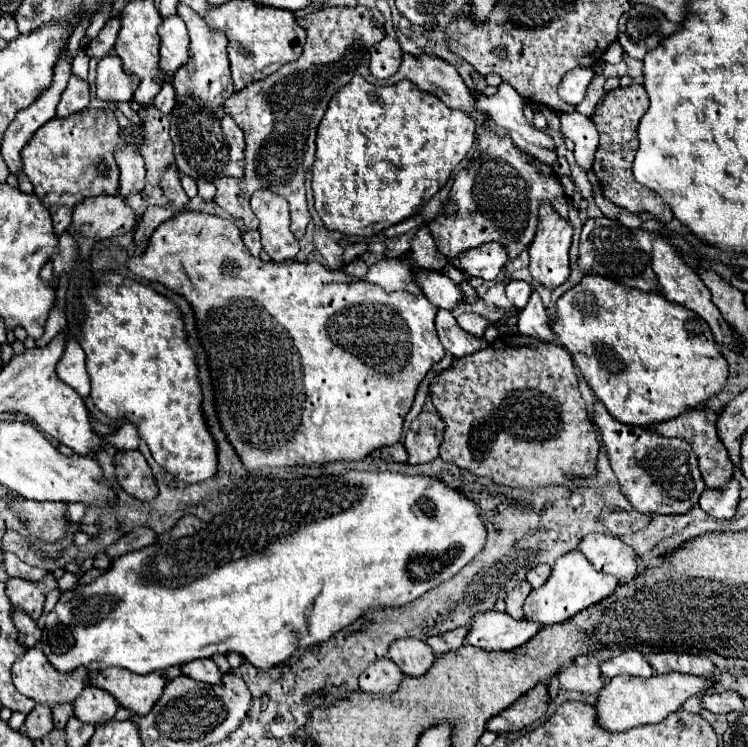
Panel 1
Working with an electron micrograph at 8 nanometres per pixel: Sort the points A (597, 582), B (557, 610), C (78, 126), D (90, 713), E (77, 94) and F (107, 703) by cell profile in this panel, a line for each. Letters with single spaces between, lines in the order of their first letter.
A B
C
D F
E

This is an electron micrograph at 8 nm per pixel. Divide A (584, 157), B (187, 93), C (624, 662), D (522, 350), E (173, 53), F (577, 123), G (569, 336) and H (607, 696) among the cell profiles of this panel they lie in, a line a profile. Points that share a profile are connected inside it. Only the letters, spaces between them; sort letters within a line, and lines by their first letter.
A F
B
C
D
E
G
H

